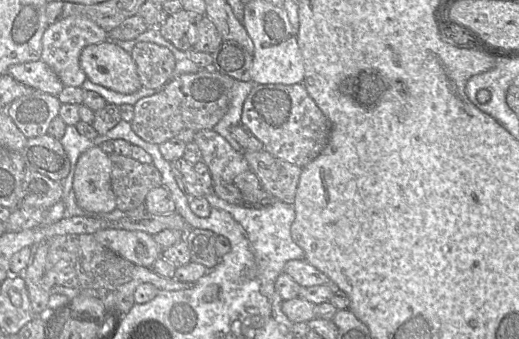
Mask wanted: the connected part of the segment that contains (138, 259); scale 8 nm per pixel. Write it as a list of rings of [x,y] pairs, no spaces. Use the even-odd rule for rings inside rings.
[[[103,229],[93,235],[100,244],[139,266],[152,267],[162,255],[153,236],[143,231]]]

